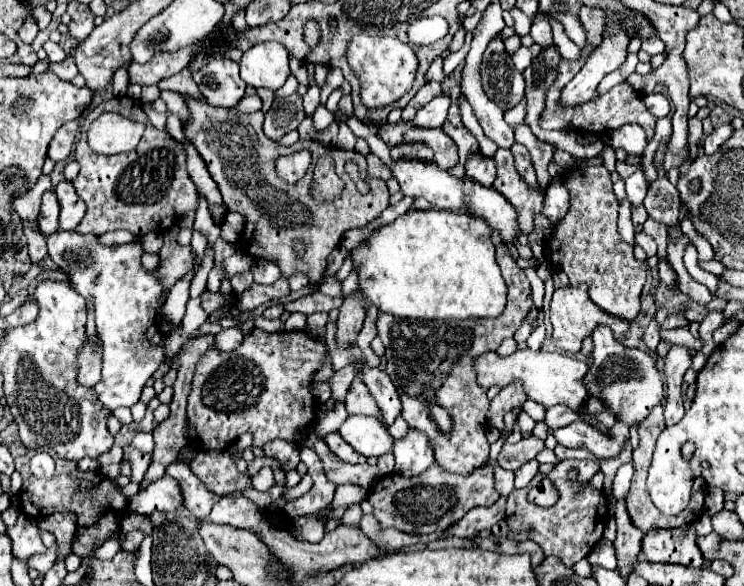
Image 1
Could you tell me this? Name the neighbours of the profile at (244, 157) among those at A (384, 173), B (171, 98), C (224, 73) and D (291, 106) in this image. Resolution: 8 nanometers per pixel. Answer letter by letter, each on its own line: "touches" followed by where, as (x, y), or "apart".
A: touches (367, 172)
B: touches (188, 110)
C: touches (219, 106)
D: touches (265, 133)

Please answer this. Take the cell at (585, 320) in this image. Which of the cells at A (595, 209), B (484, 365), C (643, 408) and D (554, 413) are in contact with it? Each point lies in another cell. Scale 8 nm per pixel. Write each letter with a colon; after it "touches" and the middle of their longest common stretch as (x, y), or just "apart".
A: touches (597, 304)
B: touches (565, 353)
C: touches (605, 325)
D: apart

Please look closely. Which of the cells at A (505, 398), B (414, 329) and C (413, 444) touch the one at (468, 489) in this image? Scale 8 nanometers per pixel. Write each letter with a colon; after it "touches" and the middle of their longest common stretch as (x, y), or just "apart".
A: apart
B: touches (456, 473)
C: touches (414, 475)

